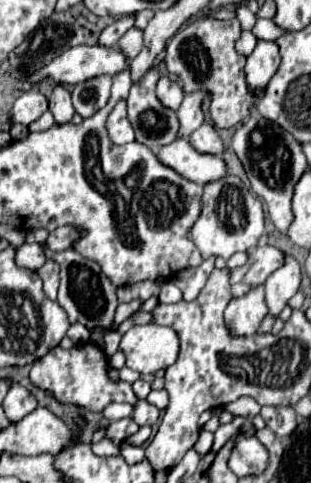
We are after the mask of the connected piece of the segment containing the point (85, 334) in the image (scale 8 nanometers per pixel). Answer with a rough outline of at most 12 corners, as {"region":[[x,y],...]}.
{"region":[[75,323],[69,327],[67,337],[79,345],[89,341],[85,325]]}

